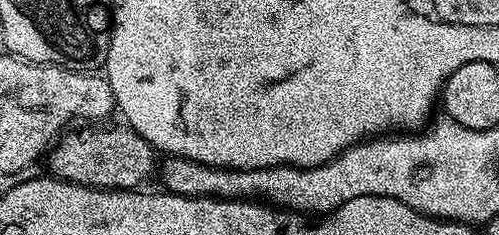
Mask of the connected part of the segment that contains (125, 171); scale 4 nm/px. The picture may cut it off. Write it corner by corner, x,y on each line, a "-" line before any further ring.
84,124
81,130
72,128
61,133
47,151
47,173
64,182
95,186
97,190
134,190
143,187
143,182
151,174
153,177
157,173
157,151
137,130
127,124
119,125
108,127
108,124

